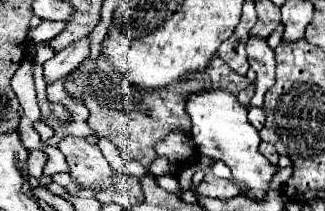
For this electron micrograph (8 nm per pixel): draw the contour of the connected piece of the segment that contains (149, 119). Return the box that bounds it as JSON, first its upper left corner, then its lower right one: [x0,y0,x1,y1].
[65,56,251,170]

